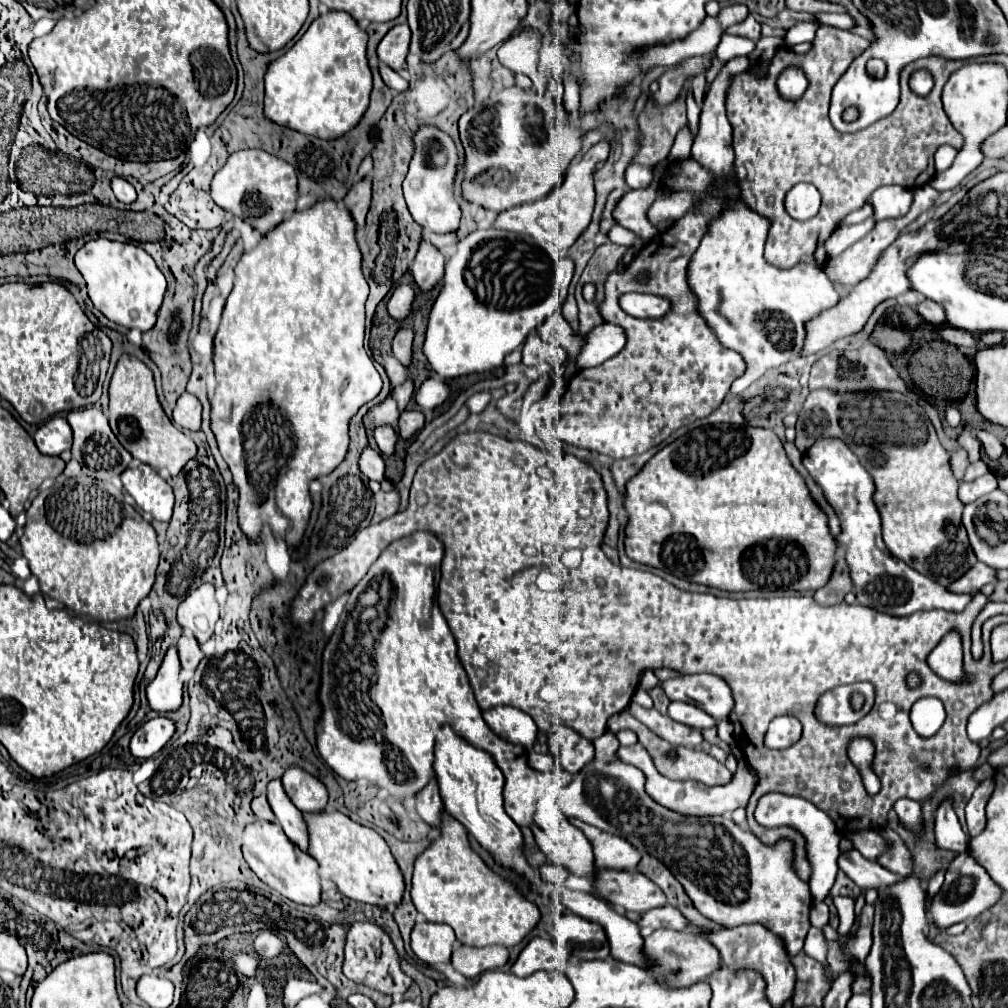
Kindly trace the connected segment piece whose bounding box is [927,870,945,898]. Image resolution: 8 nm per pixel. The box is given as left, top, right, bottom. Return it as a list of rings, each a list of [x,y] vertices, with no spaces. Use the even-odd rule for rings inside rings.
[[[940,870],[929,880],[927,888],[929,898],[932,898],[936,892],[940,892],[940,888],[944,882],[944,877],[945,870]]]

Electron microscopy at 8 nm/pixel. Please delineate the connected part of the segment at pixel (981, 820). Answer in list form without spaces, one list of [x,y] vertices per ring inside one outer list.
[[[990,778],[982,780],[972,794],[968,806],[966,806],[966,822],[968,832],[971,837],[979,835],[986,826],[986,816],[984,816],[984,806],[994,790],[994,782]]]

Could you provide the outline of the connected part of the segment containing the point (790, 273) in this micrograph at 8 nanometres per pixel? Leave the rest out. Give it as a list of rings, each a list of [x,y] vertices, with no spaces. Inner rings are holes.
[[[736,56],[732,60],[728,60],[722,68],[722,72],[718,74],[718,78],[714,80],[710,92],[706,94],[704,106],[702,106],[702,114],[700,114],[700,128],[698,134],[694,138],[692,144],[692,158],[698,160],[700,166],[712,170],[712,188],[704,194],[694,194],[694,192],[676,192],[676,194],[668,194],[668,196],[658,196],[654,200],[654,204],[648,210],[648,218],[650,222],[657,227],[664,220],[679,220],[688,214],[692,208],[698,208],[704,200],[704,196],[712,196],[712,198],[722,198],[724,200],[724,210],[712,218],[712,222],[708,226],[698,250],[694,252],[694,256],[690,258],[688,264],[688,286],[690,290],[696,294],[696,302],[698,302],[698,314],[708,322],[708,326],[714,330],[714,322],[718,324],[718,318],[722,318],[726,322],[726,326],[714,330],[718,340],[722,342],[722,346],[726,346],[728,350],[738,352],[742,358],[746,358],[746,372],[742,376],[738,376],[738,380],[734,380],[730,392],[732,394],[740,394],[742,390],[746,390],[754,380],[758,380],[766,370],[776,368],[796,356],[800,356],[800,348],[804,344],[804,324],[818,316],[822,310],[832,308],[838,302],[838,292],[834,290],[832,282],[828,280],[828,276],[824,274],[824,270],[815,267],[811,263],[799,263],[794,268],[782,270],[782,268],[774,268],[772,264],[768,264],[762,258],[762,244],[766,242],[768,236],[768,228],[770,228],[770,220],[758,212],[754,212],[752,208],[746,208],[744,200],[740,198],[740,188],[738,188],[738,180],[734,176],[734,150],[732,150],[732,128],[730,122],[726,118],[724,112],[724,92],[728,88],[728,82],[734,74],[748,70],[748,58],[746,56]],[[714,274],[718,274],[718,304],[714,308],[714,294],[710,294],[710,288],[714,288]]]

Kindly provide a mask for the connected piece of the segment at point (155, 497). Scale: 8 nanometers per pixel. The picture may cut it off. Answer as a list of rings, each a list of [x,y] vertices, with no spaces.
[[[146,464],[128,468],[122,474],[122,484],[126,492],[136,500],[136,504],[154,516],[154,520],[168,522],[174,510],[172,486],[158,476],[158,472]]]

